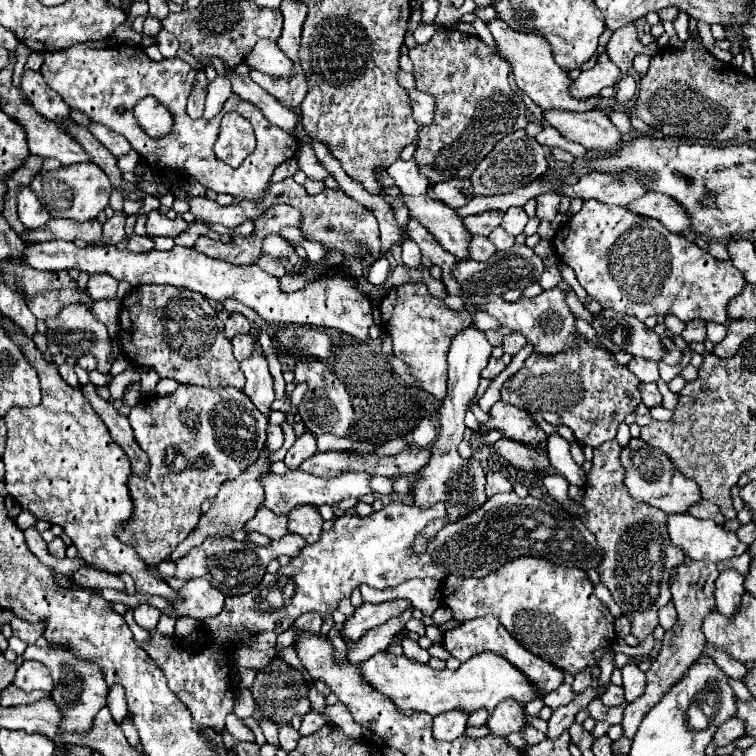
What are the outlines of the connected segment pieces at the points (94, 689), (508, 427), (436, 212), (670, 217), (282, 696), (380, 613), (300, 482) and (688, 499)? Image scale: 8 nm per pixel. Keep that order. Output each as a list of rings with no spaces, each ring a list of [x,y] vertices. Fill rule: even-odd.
[[[28,646],[24,652],[24,660],[38,660],[52,672],[52,700],[60,706],[60,714],[64,714],[64,726],[60,726],[60,734],[88,734],[88,730],[92,730],[94,716],[106,706],[108,684],[104,682],[104,674],[100,674],[96,666],[84,666],[84,662],[80,662],[80,658],[72,654],[72,650],[64,650],[64,646]]]
[[[496,402],[488,414],[490,420],[486,422],[486,426],[482,426],[482,430],[498,428],[504,432],[504,438],[518,440],[532,446],[544,444],[544,430],[524,410],[518,410],[504,402]]]
[[[402,196],[408,214],[416,218],[420,224],[426,226],[426,230],[438,240],[438,244],[448,250],[450,254],[458,256],[460,260],[468,258],[468,240],[470,234],[462,226],[462,220],[456,216],[456,212],[442,202],[430,198],[430,196],[416,196],[406,198]]]
[[[656,192],[646,194],[640,200],[628,204],[628,208],[636,214],[660,220],[670,232],[680,234],[684,230],[690,230],[688,214],[684,214],[684,208],[678,202],[672,202],[672,198],[664,194],[656,194]]]
[[[278,656],[272,658],[266,668],[256,670],[256,678],[254,678],[250,690],[252,690],[252,696],[256,700],[256,706],[260,710],[264,710],[266,714],[272,714],[274,722],[290,722],[294,716],[306,716],[312,710],[310,700],[308,700],[310,684],[304,680],[300,670],[286,664]]]
[[[388,600],[382,604],[364,602],[360,608],[356,608],[356,612],[350,618],[346,618],[346,622],[342,624],[340,636],[346,644],[358,642],[368,630],[384,624],[392,616],[398,616],[408,606],[410,606],[408,600]]]
[[[298,470],[288,472],[284,476],[268,474],[268,476],[262,478],[264,496],[266,496],[264,506],[270,508],[276,514],[288,514],[294,506],[300,506],[300,504],[314,504],[314,506],[328,504],[328,506],[334,506],[334,504],[340,504],[346,498],[360,498],[360,496],[366,496],[366,494],[374,494],[372,488],[370,488],[370,480],[372,480],[372,474],[368,474],[368,472],[344,472],[344,474],[338,474],[338,476],[332,476],[332,478],[318,478],[318,476],[312,476],[312,474],[306,474],[306,472],[298,472]]]
[[[632,438],[620,452],[620,464],[624,466],[624,486],[630,496],[648,506],[660,508],[664,512],[686,512],[692,502],[700,502],[700,488],[694,480],[682,476],[676,466],[668,460],[662,450],[644,444],[642,438]]]

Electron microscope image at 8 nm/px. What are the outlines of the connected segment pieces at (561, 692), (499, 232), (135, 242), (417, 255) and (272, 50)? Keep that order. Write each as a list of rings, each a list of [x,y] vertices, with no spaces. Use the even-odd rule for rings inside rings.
[[[562,684],[562,686],[558,686],[556,690],[552,690],[552,694],[548,694],[548,696],[544,698],[544,704],[550,706],[552,710],[556,710],[556,708],[572,702],[576,696],[578,696],[578,694],[572,690],[572,686]]]
[[[496,228],[496,230],[490,234],[490,238],[492,238],[492,244],[496,246],[496,250],[508,250],[508,248],[514,244],[514,236],[504,234],[502,228]]]
[[[132,234],[128,242],[128,250],[132,252],[150,252],[154,248],[154,238],[152,236],[138,236]]]
[[[407,240],[402,245],[402,258],[404,265],[408,268],[415,268],[421,264],[421,252],[417,244]]]
[[[274,40],[256,42],[252,51],[245,58],[245,64],[270,76],[290,78],[292,76],[292,60],[276,46]]]

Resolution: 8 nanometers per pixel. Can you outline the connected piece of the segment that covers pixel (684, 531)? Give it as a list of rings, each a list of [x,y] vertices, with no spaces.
[[[666,514],[666,528],[672,544],[690,560],[720,562],[748,550],[734,532],[726,532],[722,526],[690,514]]]

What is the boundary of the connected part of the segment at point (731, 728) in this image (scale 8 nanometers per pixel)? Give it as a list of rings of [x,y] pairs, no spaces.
[[[730,718],[728,722],[724,722],[718,730],[716,730],[716,734],[714,734],[714,742],[718,744],[718,746],[726,746],[728,742],[732,742],[732,740],[736,740],[736,738],[740,738],[740,736],[744,736],[744,722],[740,722],[740,718]]]

